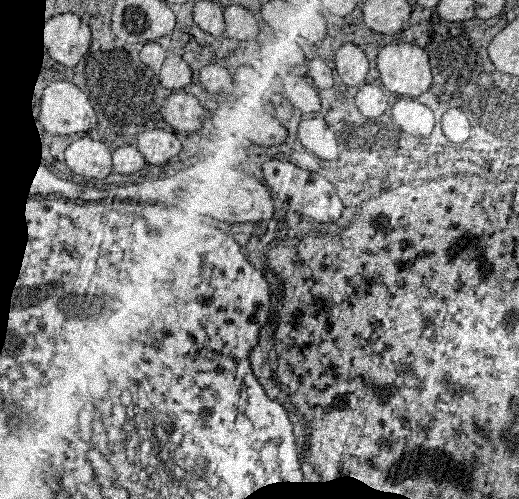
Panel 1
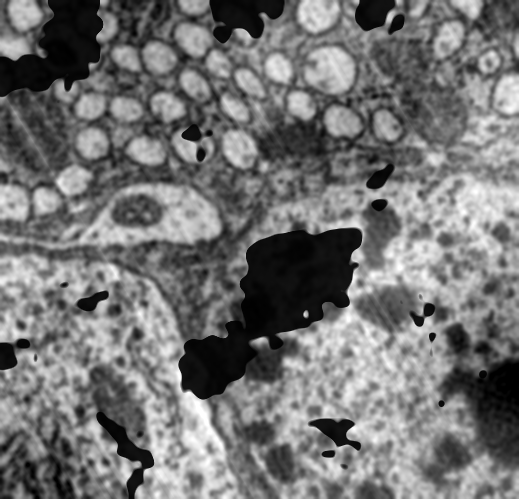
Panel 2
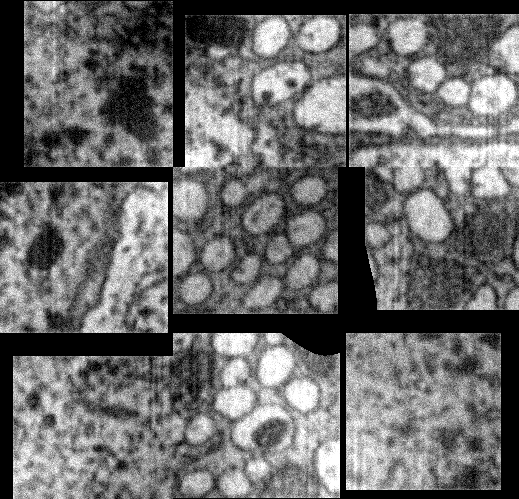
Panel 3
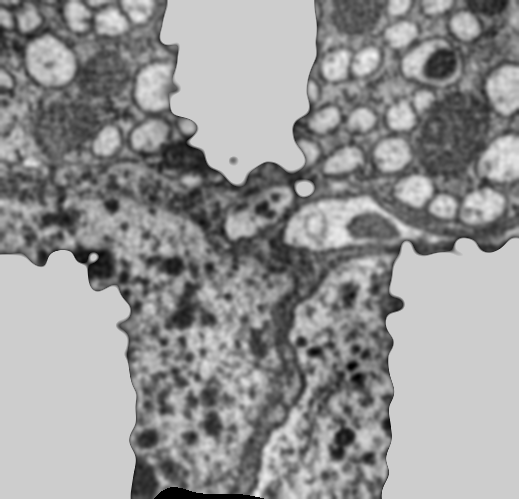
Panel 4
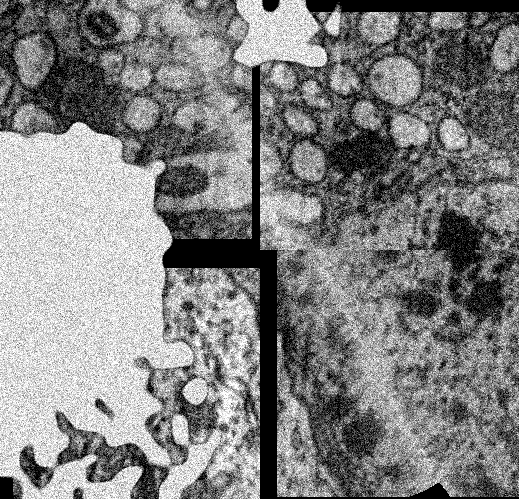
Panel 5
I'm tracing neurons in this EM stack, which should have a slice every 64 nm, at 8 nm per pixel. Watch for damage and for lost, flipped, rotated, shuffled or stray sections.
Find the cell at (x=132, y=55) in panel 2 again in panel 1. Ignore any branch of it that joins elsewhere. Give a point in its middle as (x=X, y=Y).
(x=207, y=16)

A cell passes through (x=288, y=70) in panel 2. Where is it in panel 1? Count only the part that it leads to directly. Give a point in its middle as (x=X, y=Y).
(x=351, y=66)

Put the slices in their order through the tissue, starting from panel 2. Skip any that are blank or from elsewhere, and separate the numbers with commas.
2, 5, 3, 4, 1

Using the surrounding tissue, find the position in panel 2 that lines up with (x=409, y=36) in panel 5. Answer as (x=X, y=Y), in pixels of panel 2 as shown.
(x=343, y=26)

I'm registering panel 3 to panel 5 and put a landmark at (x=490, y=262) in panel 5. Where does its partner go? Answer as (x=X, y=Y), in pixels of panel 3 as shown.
(x=116, y=135)

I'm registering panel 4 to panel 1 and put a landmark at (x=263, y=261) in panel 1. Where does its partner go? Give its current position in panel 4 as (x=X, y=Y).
(x=295, y=285)

